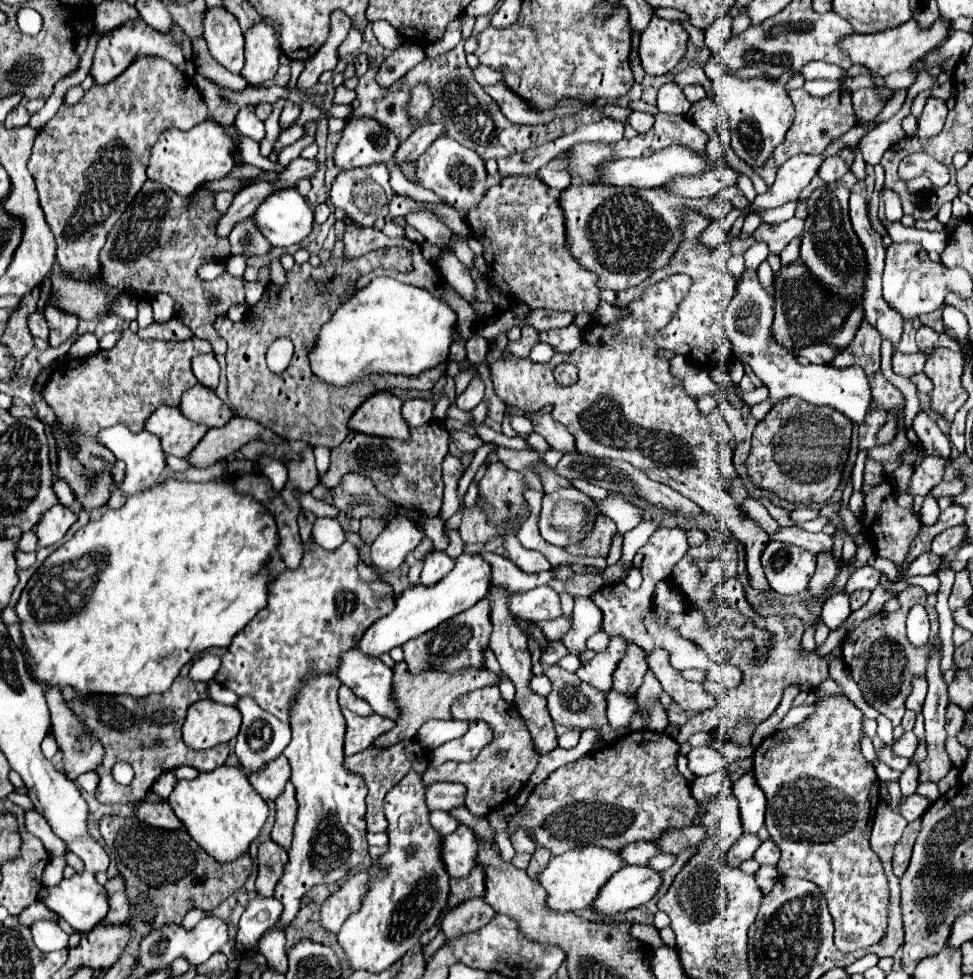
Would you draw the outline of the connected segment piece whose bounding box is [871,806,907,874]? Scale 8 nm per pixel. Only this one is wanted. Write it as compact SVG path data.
M881 806L875 816L873 824L873 834L871 834L871 848L875 848L875 854L879 856L885 874L891 872L891 856L893 856L893 846L903 834L903 828L907 826L907 820L893 812L887 806Z

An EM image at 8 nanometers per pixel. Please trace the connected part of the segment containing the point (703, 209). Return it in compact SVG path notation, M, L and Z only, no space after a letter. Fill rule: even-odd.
M581 184L581 186L569 186L561 192L559 204L563 208L565 216L565 228L567 228L567 248L571 256L589 272L595 272L599 276L599 288L609 290L627 290L631 286L641 284L647 276L651 276L655 270L663 268L671 256L675 254L681 230L679 222L681 216L673 210L679 204L691 206L703 216L709 216L711 220L721 220L727 216L727 212L733 210L729 202L723 202L719 198L679 198L673 194L667 194L663 188L617 188L617 186L599 186L599 184Z

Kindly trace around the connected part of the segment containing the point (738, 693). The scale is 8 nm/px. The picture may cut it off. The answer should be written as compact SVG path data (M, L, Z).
M729 578L725 580L721 586L715 588L715 602L723 602L725 606L735 608L737 612L741 612L743 616L747 616L757 628L767 628L767 632L775 632L775 648L771 648L771 656L767 660L755 660L755 644L751 640L733 640L733 638L725 638L725 636L717 636L717 632L709 632L709 640L711 646L705 646L703 650L707 652L707 656L713 662L727 662L731 666L737 666L743 674L743 680L737 688L727 692L727 698L723 702L719 702L713 710L705 710L701 714L695 714L689 718L689 722L679 730L677 734L677 742L685 744L689 740L691 734L695 732L713 732L715 728L733 728L739 722L753 722L759 724L763 720L767 720L773 710L779 706L783 690L789 684L801 684L803 690L813 690L819 682L823 682L827 678L827 662L823 658L819 658L817 654L805 654L799 656L799 644L801 644L801 636L803 636L803 622L797 616L785 616L785 618L761 618L757 612L753 612L753 608L749 606L749 602L745 600L743 594L743 586L737 578Z

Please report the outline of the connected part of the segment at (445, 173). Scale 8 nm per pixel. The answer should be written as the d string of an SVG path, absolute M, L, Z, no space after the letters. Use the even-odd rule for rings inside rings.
M439 136L417 160L417 184L433 190L443 200L447 200L455 210L467 212L477 206L485 194L485 164L477 152L461 146L457 140L449 136Z

